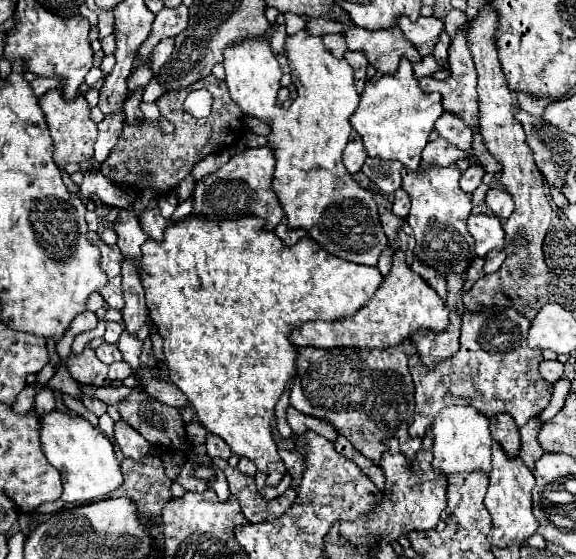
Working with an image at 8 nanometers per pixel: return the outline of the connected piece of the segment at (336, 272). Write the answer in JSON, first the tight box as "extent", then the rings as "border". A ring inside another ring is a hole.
{"extent":[139,214,383,486],"border":[[[189,214],[181,222],[169,222],[161,242],[147,240],[141,248],[139,268],[141,268],[141,284],[145,288],[145,304],[149,310],[147,316],[153,324],[153,328],[157,330],[157,334],[163,338],[163,356],[165,356],[165,364],[169,370],[169,380],[187,396],[199,422],[211,434],[217,434],[219,438],[223,438],[229,444],[229,448],[233,450],[233,454],[253,460],[257,470],[267,472],[267,486],[277,486],[285,474],[285,464],[277,452],[277,444],[273,440],[269,422],[275,414],[275,404],[277,404],[279,396],[283,394],[287,380],[297,372],[297,348],[289,342],[289,334],[293,332],[293,328],[297,328],[309,320],[339,320],[339,318],[347,318],[347,316],[355,314],[367,300],[371,300],[373,292],[379,288],[379,284],[383,280],[381,272],[377,270],[377,266],[359,266],[349,260],[339,260],[337,256],[331,256],[329,252],[325,252],[309,236],[305,236],[295,246],[285,246],[283,240],[273,230],[265,230],[265,220],[259,220],[257,216],[253,216],[253,218],[245,216],[239,220],[225,220],[225,222],[211,222],[211,220],[203,220],[203,216],[195,216],[195,214]]]}

